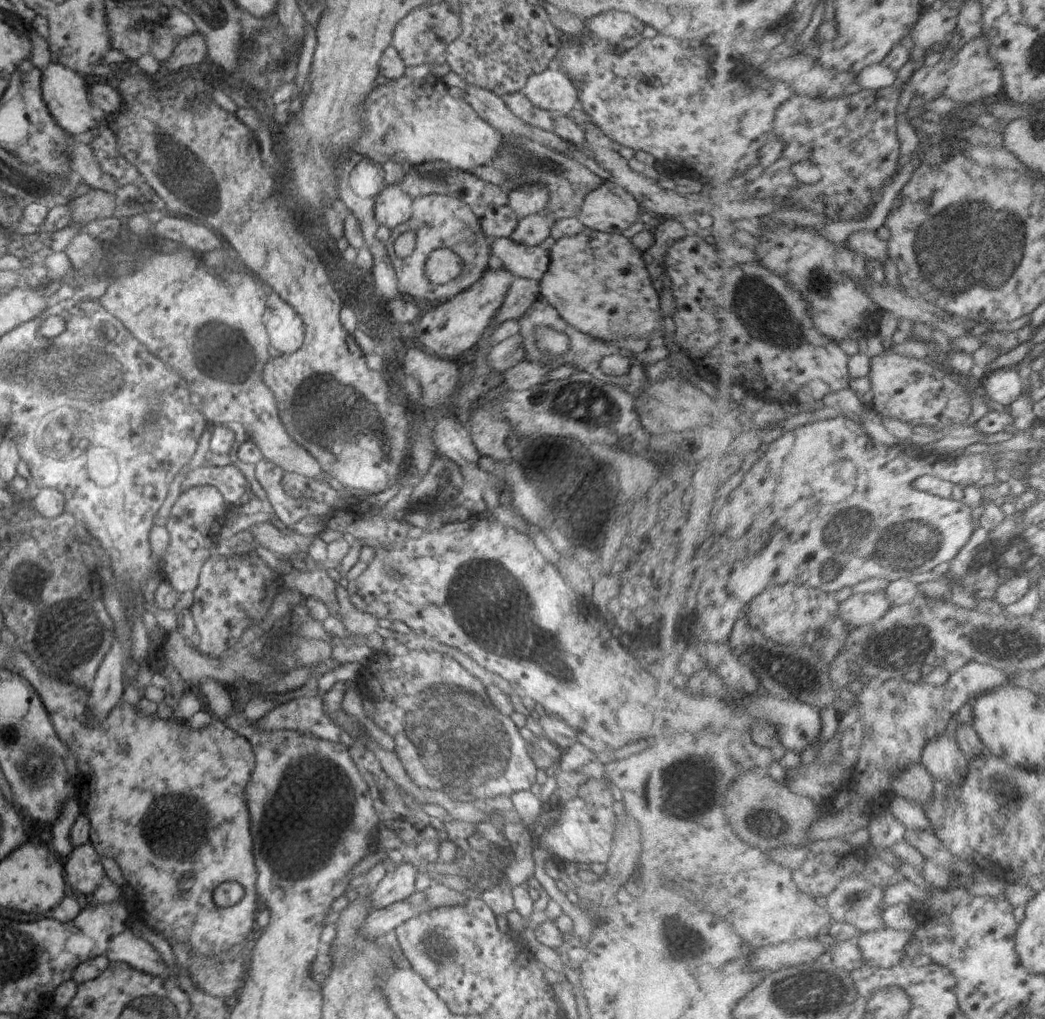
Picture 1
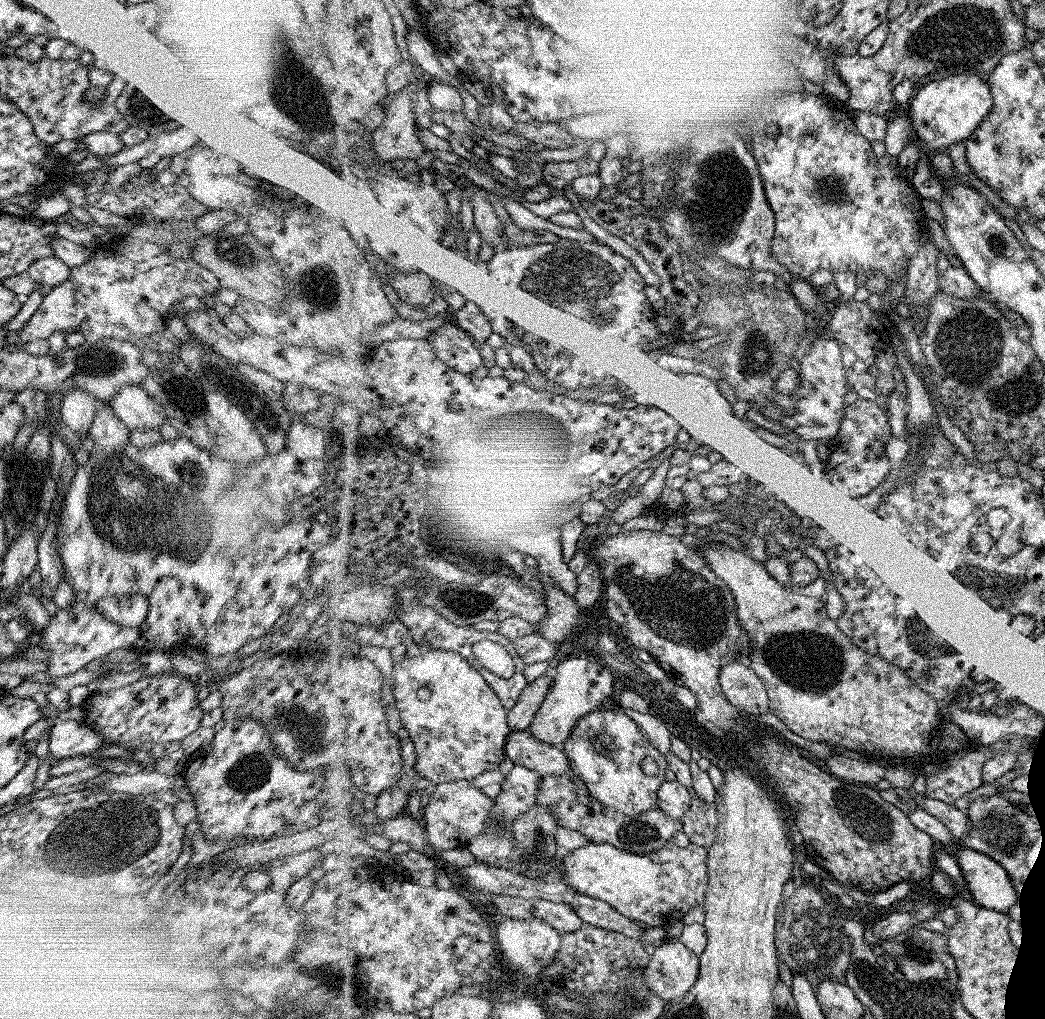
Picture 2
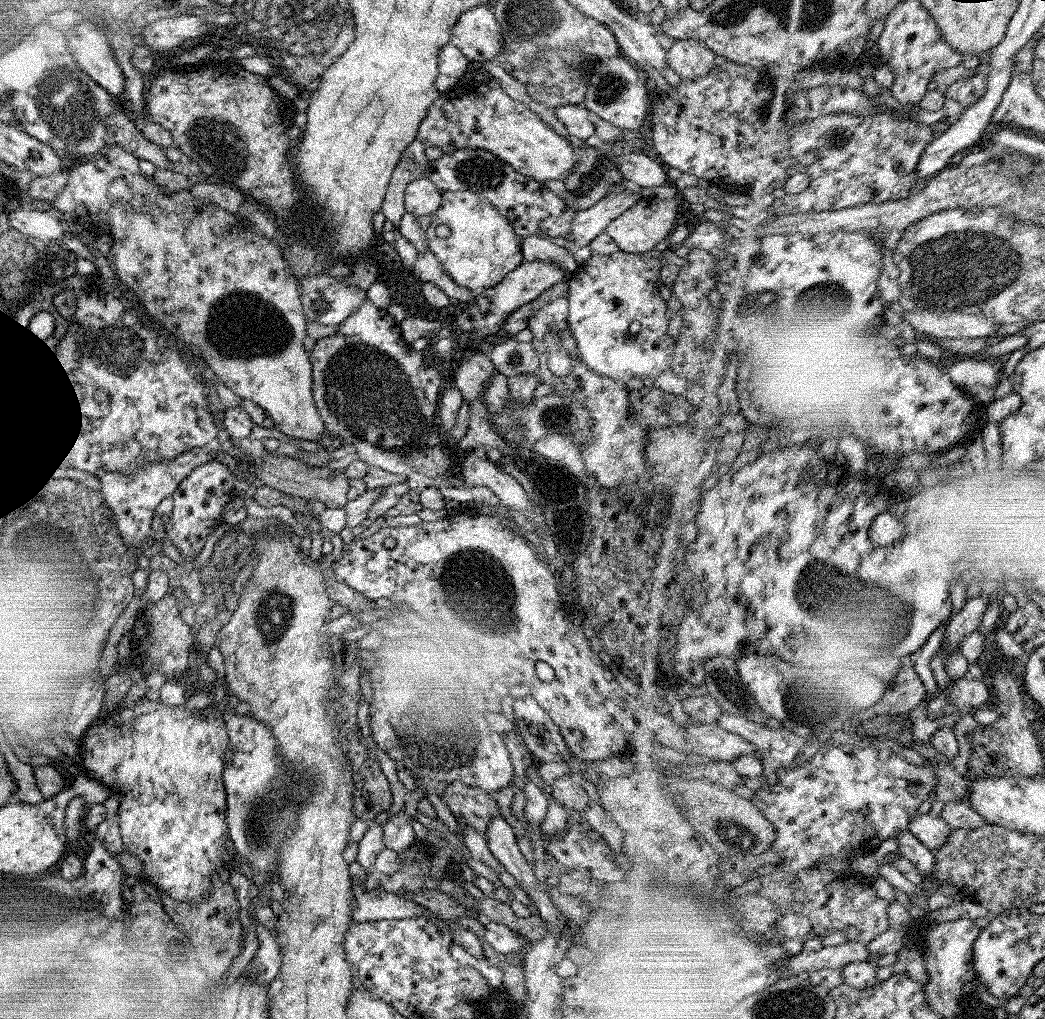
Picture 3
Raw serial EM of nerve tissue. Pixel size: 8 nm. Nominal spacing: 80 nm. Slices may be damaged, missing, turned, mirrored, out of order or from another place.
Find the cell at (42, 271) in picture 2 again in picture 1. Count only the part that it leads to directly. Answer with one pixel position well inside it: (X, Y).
(943, 756)

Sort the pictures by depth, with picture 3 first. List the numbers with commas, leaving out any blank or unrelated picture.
3, 2, 1

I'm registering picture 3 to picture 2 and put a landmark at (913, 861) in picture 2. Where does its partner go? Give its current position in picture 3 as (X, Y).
(165, 85)

